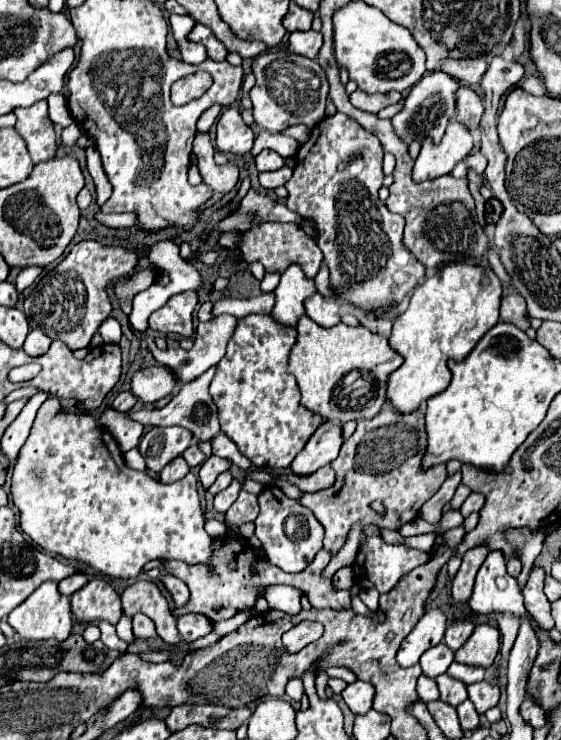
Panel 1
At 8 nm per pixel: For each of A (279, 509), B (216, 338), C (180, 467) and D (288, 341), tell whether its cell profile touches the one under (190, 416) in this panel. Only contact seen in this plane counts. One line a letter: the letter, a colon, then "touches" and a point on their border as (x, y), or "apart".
A: apart
B: touches (199, 375)
C: apart
D: touches (213, 400)

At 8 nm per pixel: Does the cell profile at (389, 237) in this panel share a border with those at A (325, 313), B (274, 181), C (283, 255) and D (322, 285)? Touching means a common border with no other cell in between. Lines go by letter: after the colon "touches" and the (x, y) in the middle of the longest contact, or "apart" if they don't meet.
A: touches (336, 300)
B: touches (289, 178)
C: touches (319, 249)
D: touches (328, 277)

